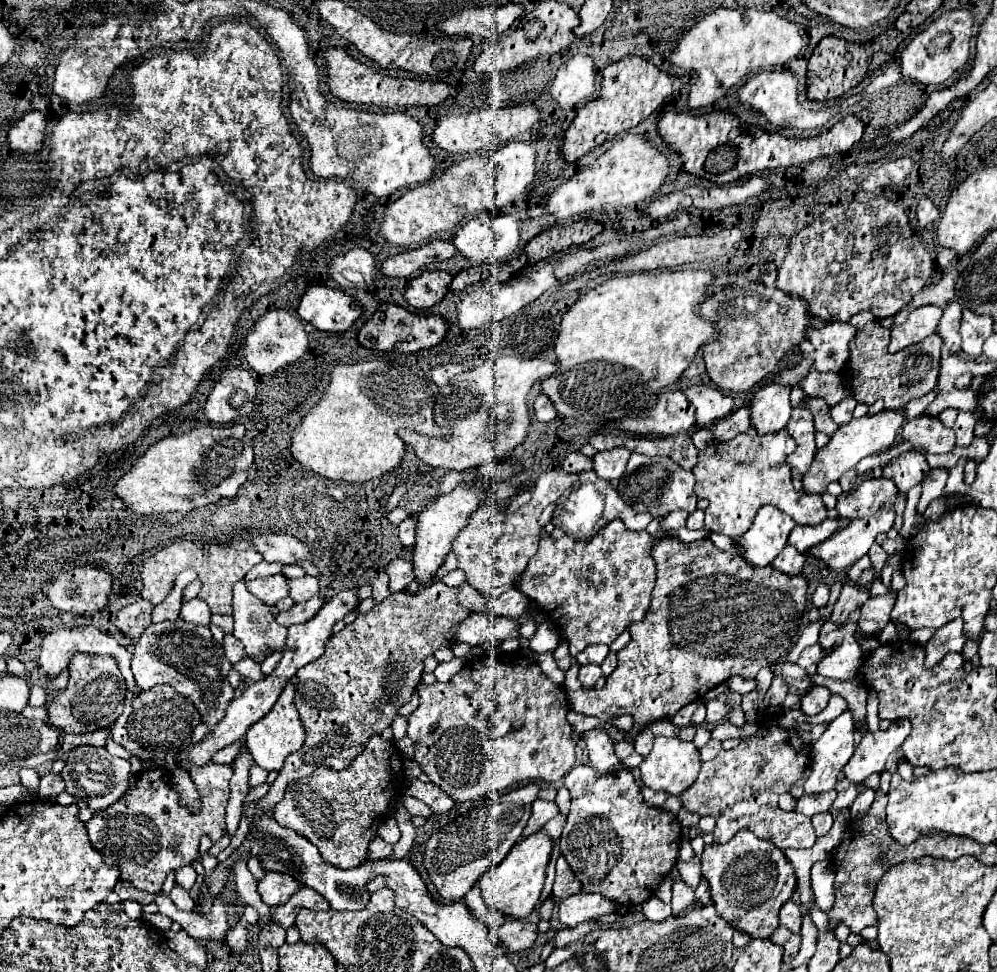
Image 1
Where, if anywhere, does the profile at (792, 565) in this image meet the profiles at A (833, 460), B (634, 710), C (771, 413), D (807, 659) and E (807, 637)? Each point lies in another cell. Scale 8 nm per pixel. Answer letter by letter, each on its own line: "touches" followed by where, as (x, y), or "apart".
A: apart
B: touches (784, 572)
C: apart
D: apart
E: apart

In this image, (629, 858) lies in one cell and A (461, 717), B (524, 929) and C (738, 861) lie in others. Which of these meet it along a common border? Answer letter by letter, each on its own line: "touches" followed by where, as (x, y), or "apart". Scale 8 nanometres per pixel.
A: touches (568, 772)
B: apart
C: apart

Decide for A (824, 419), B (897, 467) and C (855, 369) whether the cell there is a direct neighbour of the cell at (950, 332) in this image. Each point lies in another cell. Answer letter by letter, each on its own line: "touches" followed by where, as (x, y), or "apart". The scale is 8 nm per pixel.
A: apart
B: apart
C: touches (941, 338)

